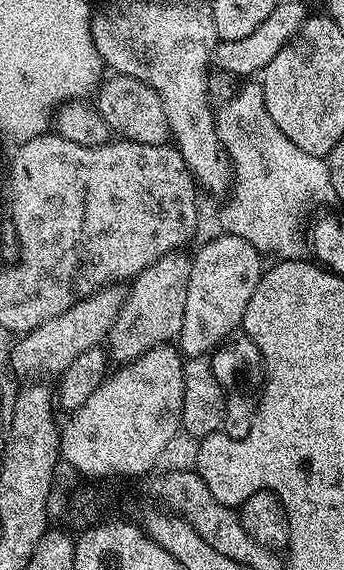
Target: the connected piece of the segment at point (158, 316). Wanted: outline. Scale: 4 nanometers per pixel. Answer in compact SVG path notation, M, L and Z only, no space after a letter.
M175 251L156 259L133 278L125 294L122 309L112 323L105 344L111 362L129 363L158 345L173 342L184 327L184 306L188 304L188 279L192 275L192 260L182 251Z

